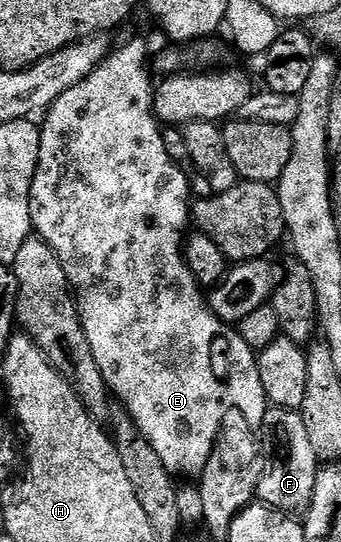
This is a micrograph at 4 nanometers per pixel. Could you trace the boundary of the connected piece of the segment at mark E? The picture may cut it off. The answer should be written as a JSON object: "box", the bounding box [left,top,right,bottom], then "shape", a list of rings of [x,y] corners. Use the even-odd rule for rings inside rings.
{"box":[29,37,269,479],"shape":[[[139,37],[117,46],[116,49],[114,46],[103,58],[103,62],[85,80],[77,83],[77,87],[69,87],[65,95],[58,97],[50,109],[46,110],[42,118],[44,121],[41,121],[39,131],[41,147],[37,171],[33,175],[29,215],[32,230],[45,243],[49,243],[57,259],[61,259],[61,267],[67,276],[68,285],[73,290],[73,300],[78,308],[79,318],[83,321],[83,330],[89,339],[89,347],[93,347],[93,359],[97,359],[97,367],[101,367],[101,375],[114,400],[115,397],[119,400],[118,404],[132,417],[141,435],[148,440],[154,451],[157,451],[158,458],[175,479],[181,477],[195,479],[205,471],[205,463],[209,462],[215,441],[218,440],[228,420],[226,417],[236,409],[239,412],[237,414],[241,415],[248,426],[262,426],[269,402],[265,395],[265,387],[261,387],[261,371],[256,350],[251,349],[249,343],[245,343],[245,339],[241,339],[238,328],[226,325],[211,310],[210,304],[205,300],[204,290],[197,284],[191,269],[187,266],[185,234],[193,221],[193,209],[189,201],[187,205],[187,192],[190,191],[191,185],[187,182],[186,175],[175,166],[175,161],[167,150],[167,141],[162,133],[164,130],[155,119],[154,98],[155,85],[147,74],[147,45]]]}

